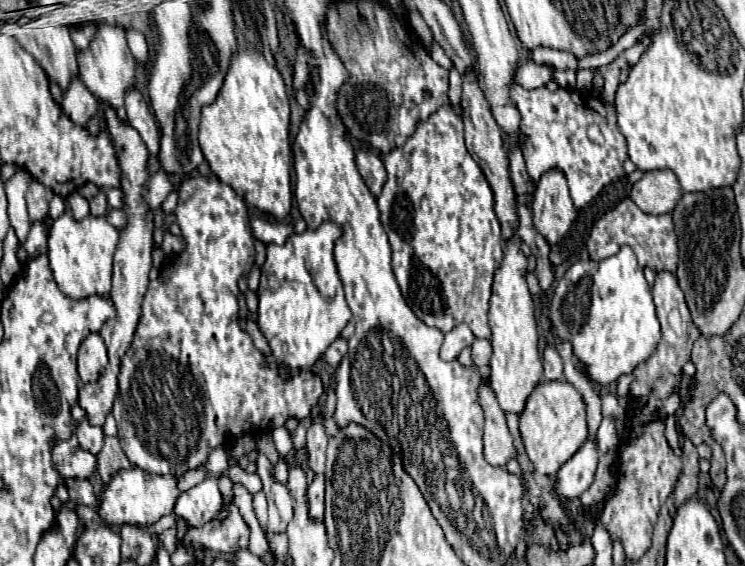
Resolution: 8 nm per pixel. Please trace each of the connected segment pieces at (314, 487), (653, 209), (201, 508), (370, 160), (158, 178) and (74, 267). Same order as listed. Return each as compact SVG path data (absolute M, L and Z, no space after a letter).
M319 473L315 475L313 483L309 485L309 513L315 517L315 519L321 519L323 517L323 495L325 495L325 475Z
M669 169L647 171L631 189L633 203L649 215L671 213L679 197L681 189L677 177Z
M205 477L203 483L179 495L175 503L175 515L181 517L189 527L203 527L219 513L221 505L223 497L217 481Z
M361 149L357 153L357 169L361 173L361 177L365 179L369 191L379 197L383 185L385 185L385 179L387 179L387 173L385 173L385 165L379 157L379 153L375 151L369 151L369 149Z
M157 171L155 177L149 177L145 183L145 203L149 209L157 209L161 207L161 203L165 201L165 197L173 191L175 187L169 183L165 171Z
M67 199L65 213L57 217L51 225L49 233L49 267L61 291L73 299L83 299L93 293L109 295L111 289L111 271L113 271L113 255L119 243L117 229L107 221L107 215L87 215L83 219L75 219Z

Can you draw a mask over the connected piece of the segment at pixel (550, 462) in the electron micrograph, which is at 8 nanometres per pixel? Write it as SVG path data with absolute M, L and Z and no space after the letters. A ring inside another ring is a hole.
M547 381L539 383L533 395L527 401L525 411L519 419L519 431L523 445L533 467L541 475L555 475L557 469L567 463L587 441L587 423L585 423L585 403L577 389L567 381Z

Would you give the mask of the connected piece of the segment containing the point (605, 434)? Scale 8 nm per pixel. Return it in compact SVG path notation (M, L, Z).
M605 417L601 421L597 437L599 437L599 451L611 451L611 449L617 447L619 439L617 439L617 433L615 433L615 419L613 417Z

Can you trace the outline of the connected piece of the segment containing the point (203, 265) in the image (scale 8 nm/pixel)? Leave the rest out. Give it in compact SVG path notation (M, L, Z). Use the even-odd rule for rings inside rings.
M195 177L183 181L179 187L175 217L185 239L185 249L173 257L147 287L135 339L121 361L119 395L113 415L119 429L117 437L133 467L151 475L173 475L179 479L185 473L183 469L201 467L207 455L229 437L283 425L291 415L297 419L309 417L323 387L321 379L309 371L289 381L281 379L279 371L267 367L251 337L239 327L237 281L249 275L255 257L245 201L217 179Z

